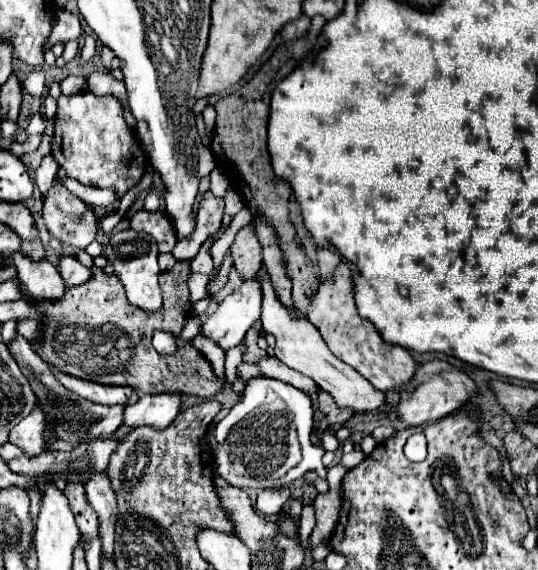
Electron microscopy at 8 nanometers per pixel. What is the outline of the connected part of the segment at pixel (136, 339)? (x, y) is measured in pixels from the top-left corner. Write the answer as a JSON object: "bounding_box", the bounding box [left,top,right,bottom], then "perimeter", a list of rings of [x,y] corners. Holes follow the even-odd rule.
{"bounding_box":[25,262,221,400],"perimeter":[[[177,262],[171,270],[167,270],[159,276],[159,286],[163,292],[163,310],[153,312],[153,314],[129,304],[129,300],[125,298],[125,290],[115,274],[105,276],[103,270],[97,266],[93,266],[91,270],[93,270],[93,278],[89,282],[85,282],[81,286],[69,286],[65,290],[63,298],[59,298],[57,302],[35,302],[35,298],[25,296],[25,300],[33,308],[37,308],[37,312],[43,314],[39,342],[35,342],[33,348],[53,370],[73,376],[73,378],[99,382],[99,384],[131,386],[133,390],[137,390],[141,394],[161,394],[161,392],[181,392],[183,390],[193,396],[209,400],[209,398],[213,398],[213,394],[217,390],[221,390],[221,380],[217,380],[213,376],[209,362],[205,358],[199,358],[199,350],[191,348],[189,342],[179,338],[183,322],[191,312],[191,300],[189,300],[189,288],[187,288],[187,278],[191,274],[189,262]],[[157,330],[163,330],[163,332],[169,332],[175,336],[175,340],[177,340],[175,354],[165,356],[165,354],[159,354],[151,346],[151,334]]]}

